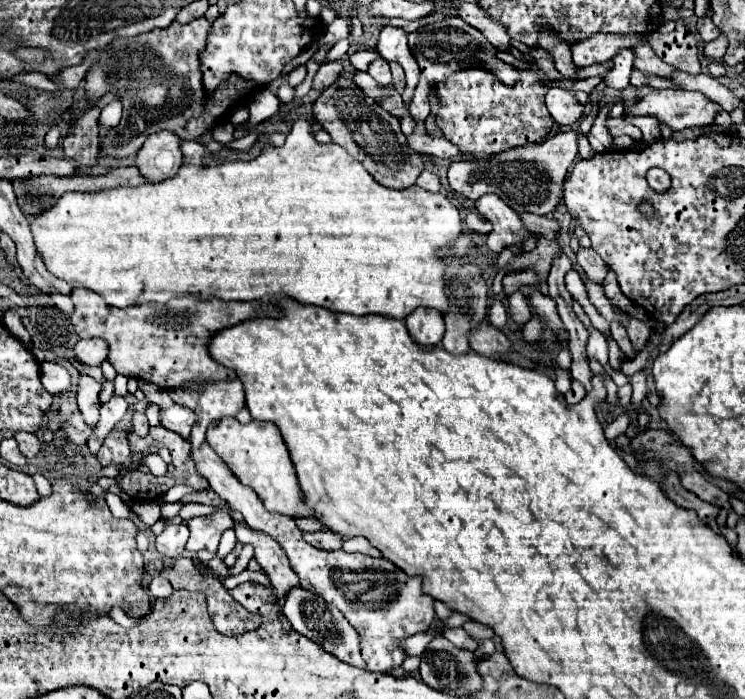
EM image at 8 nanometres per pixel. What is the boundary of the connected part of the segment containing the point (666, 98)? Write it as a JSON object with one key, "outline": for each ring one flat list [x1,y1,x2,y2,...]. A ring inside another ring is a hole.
{"outline":[[651,89,645,97,625,107,625,117,655,117,659,123,671,127,673,131,683,131,687,127,703,127,711,125,715,113,721,111,713,101,701,97,701,93,685,91,685,89]]}

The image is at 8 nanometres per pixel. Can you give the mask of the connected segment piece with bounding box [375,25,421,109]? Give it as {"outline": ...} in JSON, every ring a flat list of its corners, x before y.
{"outline":[[383,27,383,31,379,33,379,43,377,43,377,53,387,59,387,61,395,61,403,67,405,75,407,75,407,85,405,85,404,92,401,94,403,103,408,109,411,104,415,85,419,81,419,65,413,59,411,51,409,51,408,34,399,29,399,27]]}

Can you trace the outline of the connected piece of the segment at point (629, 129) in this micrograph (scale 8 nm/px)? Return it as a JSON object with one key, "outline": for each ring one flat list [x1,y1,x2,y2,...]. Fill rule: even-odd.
{"outline":[[619,117,619,119,607,119,607,129,609,133,615,137,615,135,629,135,633,137,635,141,641,141,641,131,639,127,635,127,629,119,625,117]]}

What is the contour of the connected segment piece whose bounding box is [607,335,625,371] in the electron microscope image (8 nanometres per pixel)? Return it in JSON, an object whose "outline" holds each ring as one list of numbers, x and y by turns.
{"outline":[[607,335,607,343,609,343,609,365,611,365,611,369,619,371,619,369,621,369,621,363,625,361,625,355,623,355,623,351,619,349,619,345,615,343,613,337]]}

